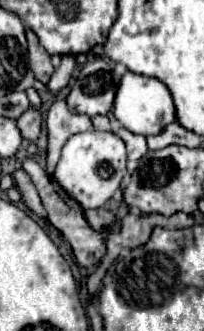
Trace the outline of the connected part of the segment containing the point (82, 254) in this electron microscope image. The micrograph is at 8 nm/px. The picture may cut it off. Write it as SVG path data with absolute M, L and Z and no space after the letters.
M26 159L26 161L22 163L22 169L30 175L32 183L36 185L36 189L38 189L38 193L40 193L40 199L42 199L46 211L48 211L48 221L50 221L58 231L62 231L64 239L70 243L70 247L72 247L72 251L74 251L74 255L76 255L78 265L84 267L84 269L90 269L90 267L98 265L100 259L102 259L104 253L106 253L104 237L102 237L102 233L98 233L98 231L94 231L94 229L90 227L90 223L88 223L86 217L84 217L82 207L78 205L78 201L74 201L52 177L48 177L46 171L44 171L34 159Z

